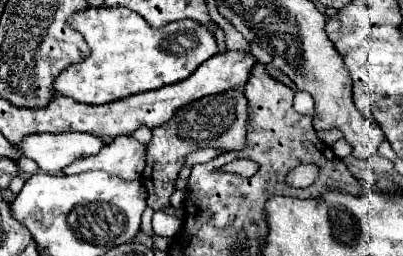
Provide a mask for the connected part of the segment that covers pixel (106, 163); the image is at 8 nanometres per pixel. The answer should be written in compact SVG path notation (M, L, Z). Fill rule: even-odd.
M118 136L102 150L102 154L84 158L84 162L74 162L66 166L64 174L78 174L86 170L104 170L122 180L138 180L146 164L146 146L142 146L132 136Z

